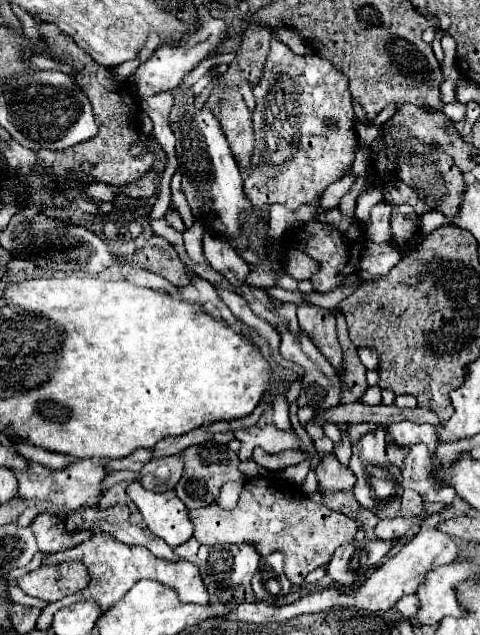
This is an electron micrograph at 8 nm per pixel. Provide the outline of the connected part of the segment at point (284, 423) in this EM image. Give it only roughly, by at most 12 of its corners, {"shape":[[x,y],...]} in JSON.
{"shape":[[274,400],[274,424],[292,430],[286,400]]}

